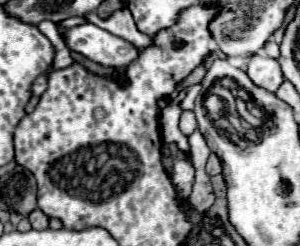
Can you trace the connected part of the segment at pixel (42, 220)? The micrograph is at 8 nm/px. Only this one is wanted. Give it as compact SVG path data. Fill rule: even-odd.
M38 208L28 216L28 220L30 220L34 230L46 230L48 228L48 216L42 210L38 210Z

